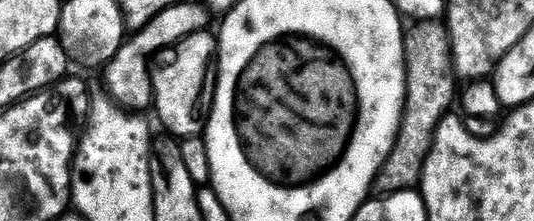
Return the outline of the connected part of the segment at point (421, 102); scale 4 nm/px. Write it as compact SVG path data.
M442 21L422 22L412 25L406 31L403 39L403 59L407 65L407 95L405 96L405 104L403 105L403 119L399 125L399 131L395 137L393 148L389 152L389 156L385 160L385 164L381 164L381 168L375 177L373 187L374 193L379 196L396 194L402 190L415 190L422 183L423 169L427 163L429 152L433 148L433 140L437 128L441 124L443 118L448 117L451 105L456 105L457 92L455 96L455 82L457 83L457 75L455 73L454 63L451 61L451 36L447 32L447 27Z

